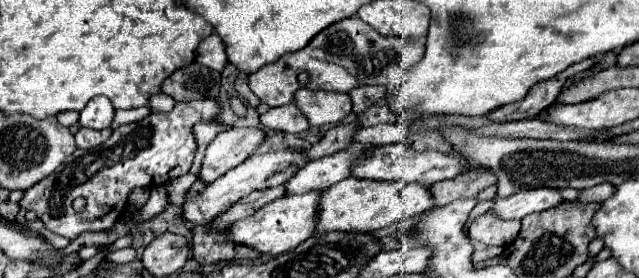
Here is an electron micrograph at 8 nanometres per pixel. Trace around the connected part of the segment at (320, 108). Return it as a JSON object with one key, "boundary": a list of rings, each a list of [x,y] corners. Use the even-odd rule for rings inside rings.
{"boundary":[[[300,88],[294,94],[294,104],[306,116],[310,126],[338,124],[352,110],[352,100],[348,94],[308,90],[308,88]]]}

